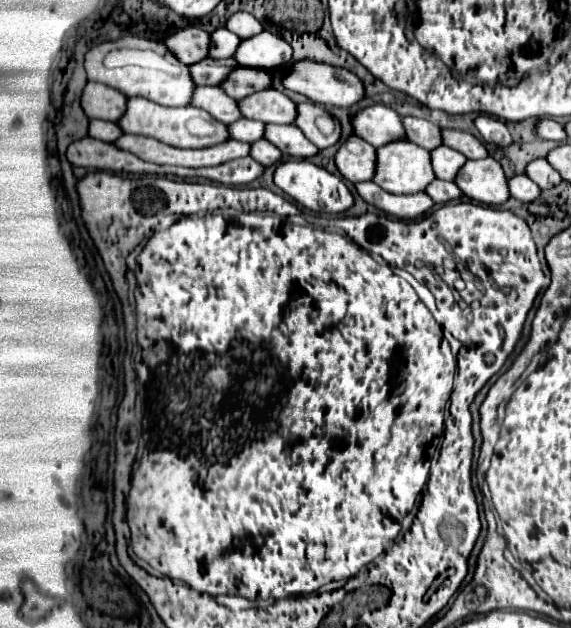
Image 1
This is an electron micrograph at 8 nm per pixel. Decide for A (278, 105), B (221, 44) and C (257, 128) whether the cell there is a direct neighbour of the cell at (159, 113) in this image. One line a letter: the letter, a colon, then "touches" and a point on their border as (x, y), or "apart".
A: apart
B: apart
C: touches (227, 131)

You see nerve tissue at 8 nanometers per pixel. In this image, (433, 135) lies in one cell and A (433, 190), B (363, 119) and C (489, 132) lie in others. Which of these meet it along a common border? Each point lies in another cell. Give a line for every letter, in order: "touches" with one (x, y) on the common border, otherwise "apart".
A: apart
B: touches (402, 126)
C: apart

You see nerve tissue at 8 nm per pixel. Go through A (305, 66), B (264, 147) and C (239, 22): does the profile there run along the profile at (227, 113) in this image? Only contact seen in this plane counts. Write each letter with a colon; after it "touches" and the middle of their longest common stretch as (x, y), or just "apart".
A: apart
B: apart
C: apart

